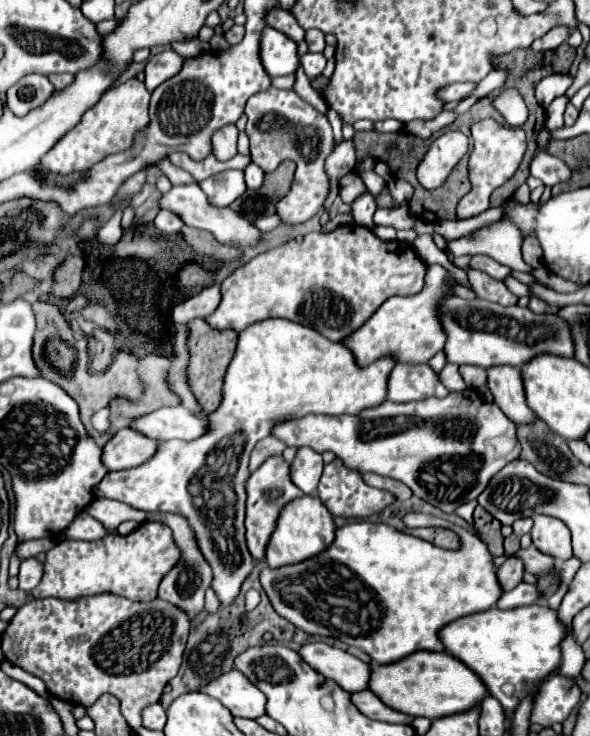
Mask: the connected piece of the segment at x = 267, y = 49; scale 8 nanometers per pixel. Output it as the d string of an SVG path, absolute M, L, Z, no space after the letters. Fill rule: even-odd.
M268 26L262 30L260 54L262 54L262 66L270 76L294 74L300 64L296 54L296 42Z

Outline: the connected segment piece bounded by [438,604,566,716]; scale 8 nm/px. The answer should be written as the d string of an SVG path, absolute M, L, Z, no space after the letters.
M532 604L514 610L490 608L478 614L462 616L442 628L440 640L446 652L466 664L484 682L490 696L498 698L510 716L518 702L534 690L560 664L560 642L566 634L562 622L548 606Z

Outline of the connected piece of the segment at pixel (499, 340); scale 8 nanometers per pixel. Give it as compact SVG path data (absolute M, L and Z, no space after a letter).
M456 294L446 296L442 304L438 304L438 318L442 318L442 328L446 328L446 344L444 354L446 362L452 364L472 364L472 366L500 366L510 364L520 368L530 358L542 352L550 352L556 356L574 356L572 334L568 324L556 314L534 314L528 308L520 306L500 306L482 298L464 300Z

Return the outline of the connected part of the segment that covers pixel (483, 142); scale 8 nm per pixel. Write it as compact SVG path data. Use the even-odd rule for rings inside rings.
M492 118L488 120L480 120L472 126L472 138L474 138L474 148L470 154L470 182L472 182L472 190L470 194L466 194L458 208L456 208L456 218L464 220L464 218L472 218L482 214L484 210L488 210L490 202L490 194L494 188L502 186L506 180L512 178L512 174L516 172L516 168L520 166L524 152L526 152L526 136L522 128L512 128L506 124L500 124ZM508 170L508 172L502 172Z

